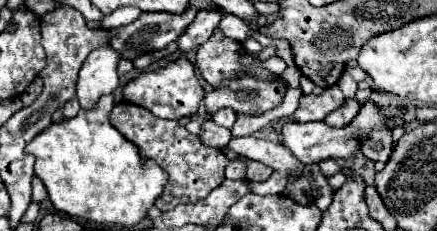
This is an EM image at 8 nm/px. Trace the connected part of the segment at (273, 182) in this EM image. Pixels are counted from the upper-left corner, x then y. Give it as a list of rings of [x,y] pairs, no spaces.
[[[277,171],[266,182],[253,182],[247,179],[252,192],[258,195],[282,194],[288,181],[288,176]]]

